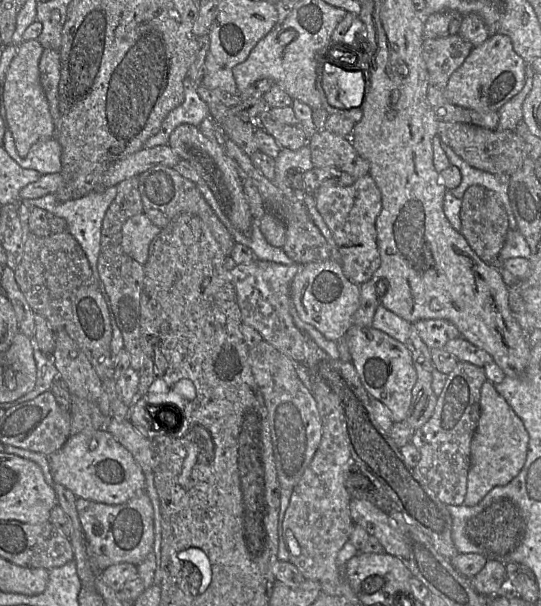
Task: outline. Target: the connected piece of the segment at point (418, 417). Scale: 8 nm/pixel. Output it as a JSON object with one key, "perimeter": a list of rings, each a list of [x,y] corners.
{"perimeter":[[[414,363],[417,380],[412,389],[412,401],[406,422],[413,429],[422,427],[432,416],[437,396],[432,389],[432,373]]]}

